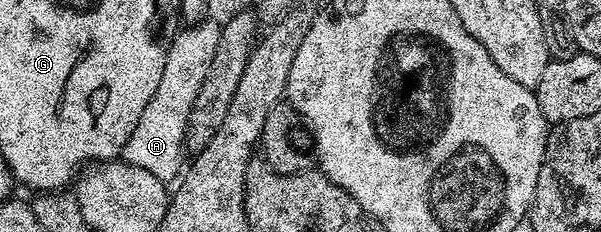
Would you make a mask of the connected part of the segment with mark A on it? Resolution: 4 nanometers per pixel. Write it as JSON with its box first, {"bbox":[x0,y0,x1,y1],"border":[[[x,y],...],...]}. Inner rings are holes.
{"bbox":[119,19,221,183],"border":[[[209,19],[186,24],[189,26],[179,30],[174,35],[173,42],[168,42],[159,87],[155,87],[151,103],[143,107],[143,116],[139,118],[139,123],[135,123],[131,139],[127,139],[119,154],[120,160],[149,171],[166,183],[172,182],[182,172],[181,153],[185,149],[185,132],[189,126],[189,116],[195,107],[195,95],[199,95],[199,87],[203,87],[203,79],[207,79],[207,71],[211,71],[215,47],[219,47],[221,25],[205,20]]]}

